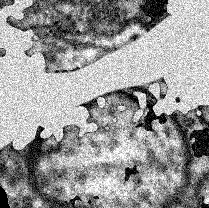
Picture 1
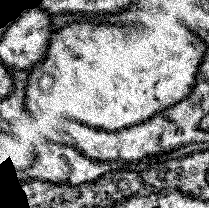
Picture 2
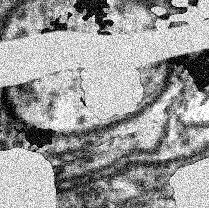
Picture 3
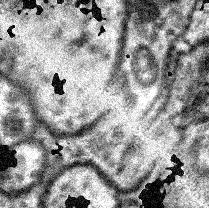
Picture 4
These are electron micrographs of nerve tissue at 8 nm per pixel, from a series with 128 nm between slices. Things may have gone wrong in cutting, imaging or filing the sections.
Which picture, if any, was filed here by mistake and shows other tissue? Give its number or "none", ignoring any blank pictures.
none

